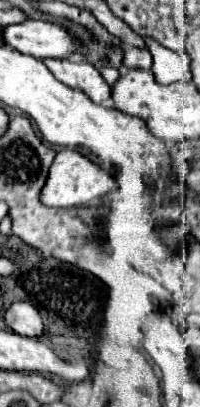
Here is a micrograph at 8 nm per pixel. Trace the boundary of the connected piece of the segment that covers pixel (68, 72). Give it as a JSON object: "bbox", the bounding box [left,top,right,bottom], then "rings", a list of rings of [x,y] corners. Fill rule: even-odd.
{"bbox":[43,59,111,105],"rings":[[[45,59],[43,63],[57,81],[69,85],[71,89],[83,91],[97,105],[105,103],[111,97],[111,87],[105,85],[101,73],[93,65],[67,59]]]}

